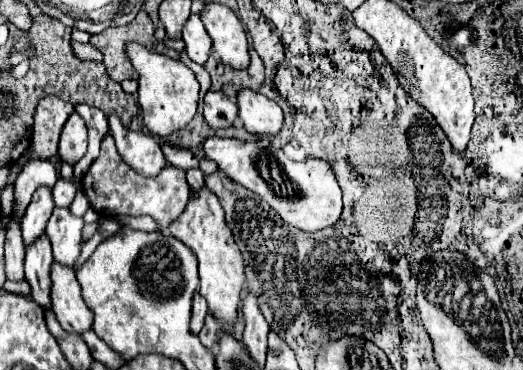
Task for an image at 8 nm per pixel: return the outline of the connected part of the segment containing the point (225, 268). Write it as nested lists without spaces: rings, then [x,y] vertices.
[[[204,188],[198,198],[194,198],[194,196],[190,198],[186,212],[182,212],[168,228],[174,238],[184,242],[196,254],[198,268],[200,268],[198,294],[208,302],[208,310],[212,312],[212,316],[226,326],[234,326],[236,318],[238,318],[240,292],[244,288],[246,276],[244,276],[242,254],[234,242],[230,228],[224,222],[224,210],[218,204],[216,196]]]

